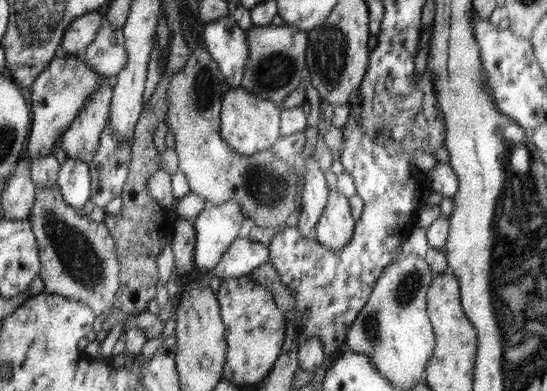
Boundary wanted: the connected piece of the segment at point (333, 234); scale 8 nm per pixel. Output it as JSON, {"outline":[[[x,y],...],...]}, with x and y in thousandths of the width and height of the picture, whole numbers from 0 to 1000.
{"outline":[[[618,483],[614,491],[603,488],[600,494],[600,514],[592,532],[587,560],[576,581],[576,611],[583,624],[598,632],[603,639],[623,639],[642,614],[647,596],[649,558],[642,550],[642,535],[638,532],[638,514],[627,494]]]}

